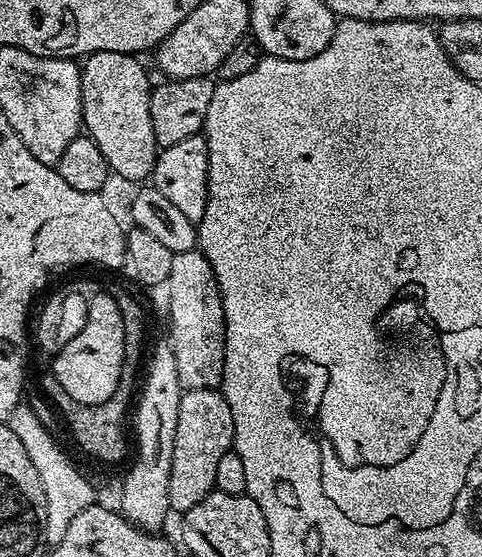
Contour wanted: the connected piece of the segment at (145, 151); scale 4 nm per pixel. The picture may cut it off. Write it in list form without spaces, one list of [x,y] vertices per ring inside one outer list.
[[[123,52],[88,55],[81,66],[81,120],[84,133],[99,144],[110,171],[129,182],[144,183],[153,173],[159,147],[151,128],[151,81],[141,61],[138,55]]]

